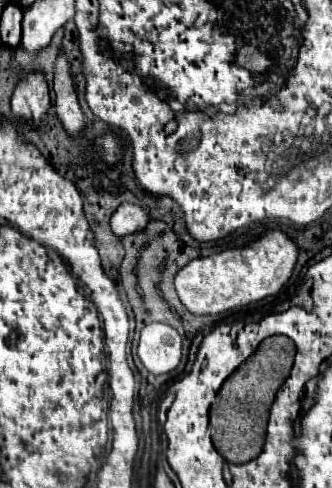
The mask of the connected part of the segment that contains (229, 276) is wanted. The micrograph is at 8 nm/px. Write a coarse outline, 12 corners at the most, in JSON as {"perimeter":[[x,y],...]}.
{"perimeter":[[269,230],[245,248],[195,258],[175,276],[191,314],[273,296],[297,246]]}

